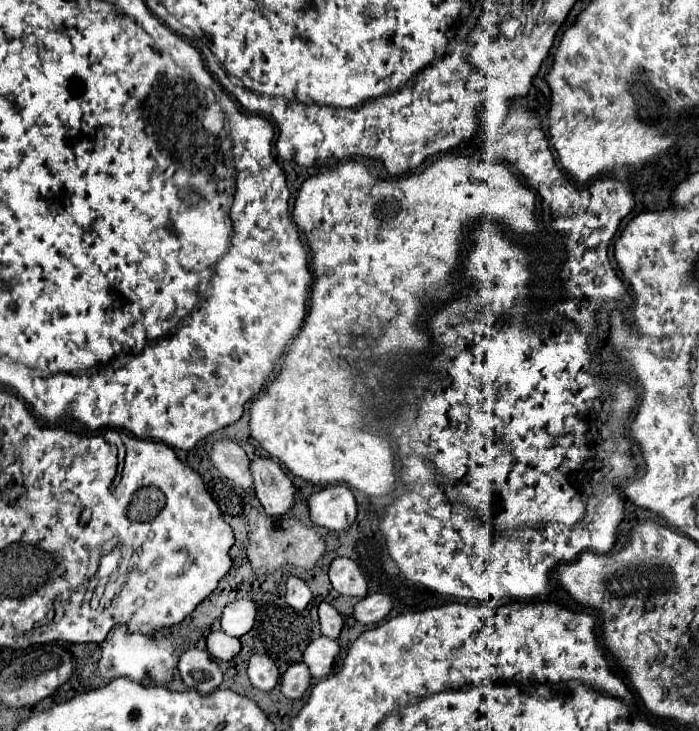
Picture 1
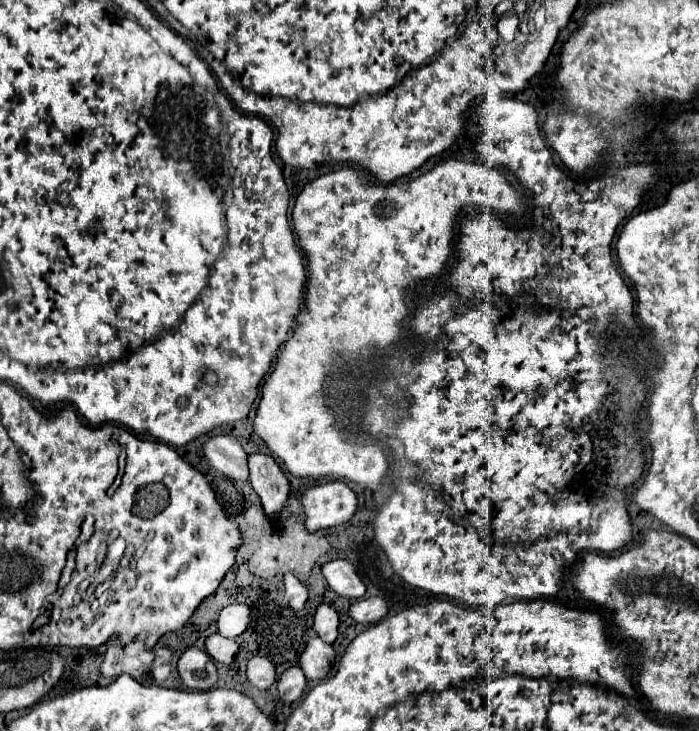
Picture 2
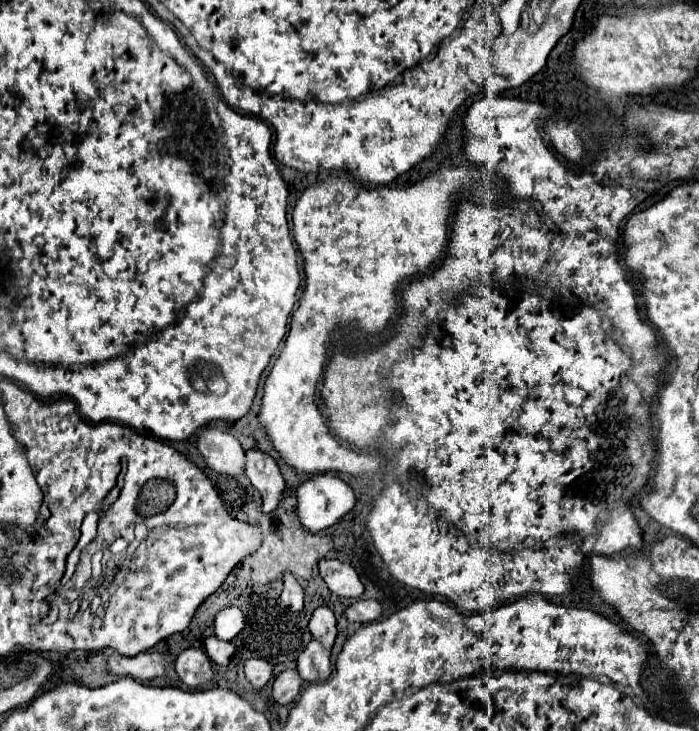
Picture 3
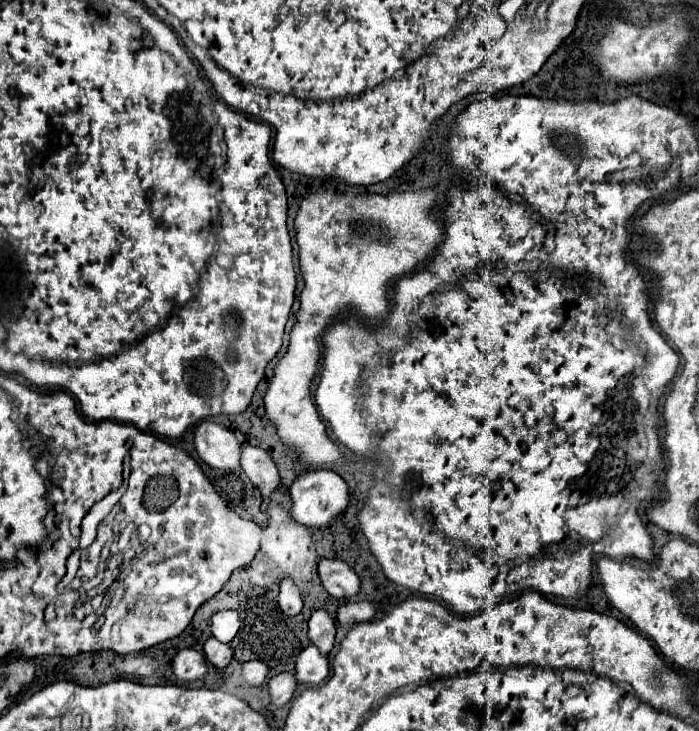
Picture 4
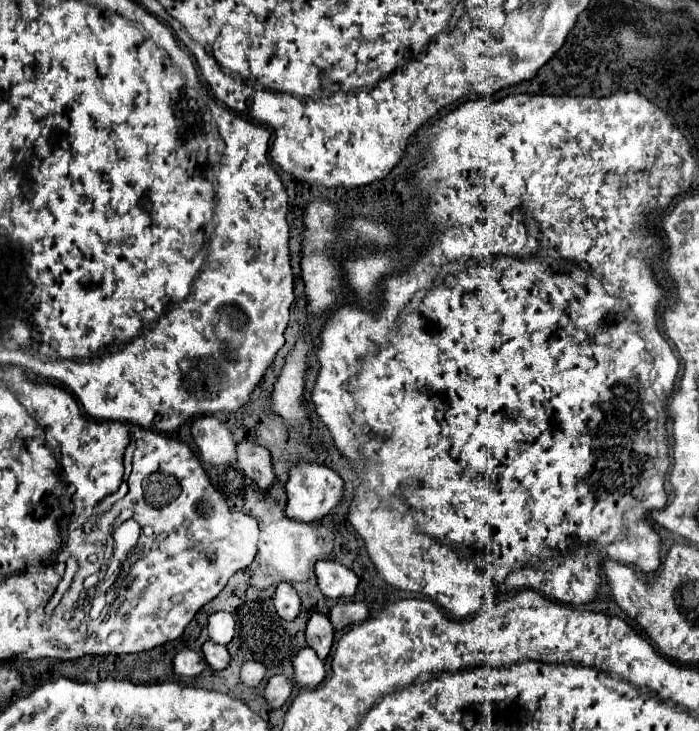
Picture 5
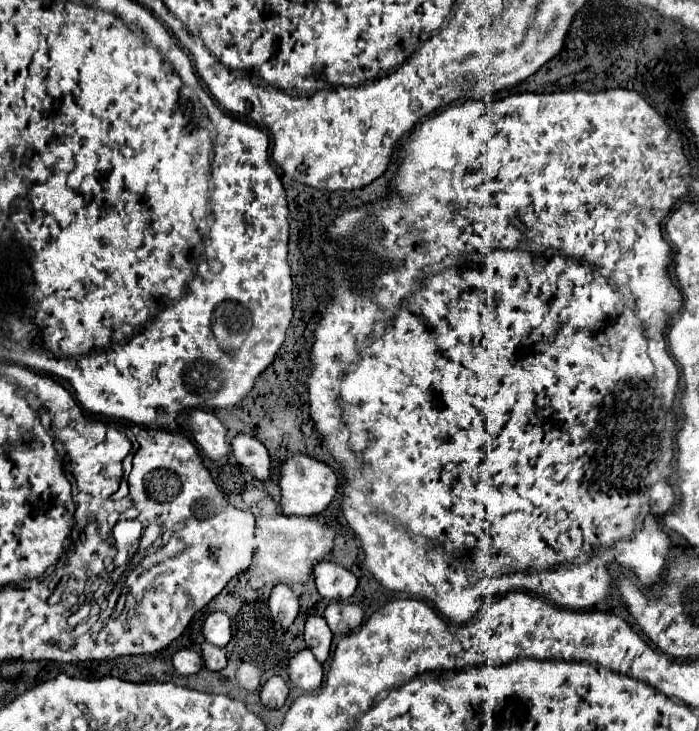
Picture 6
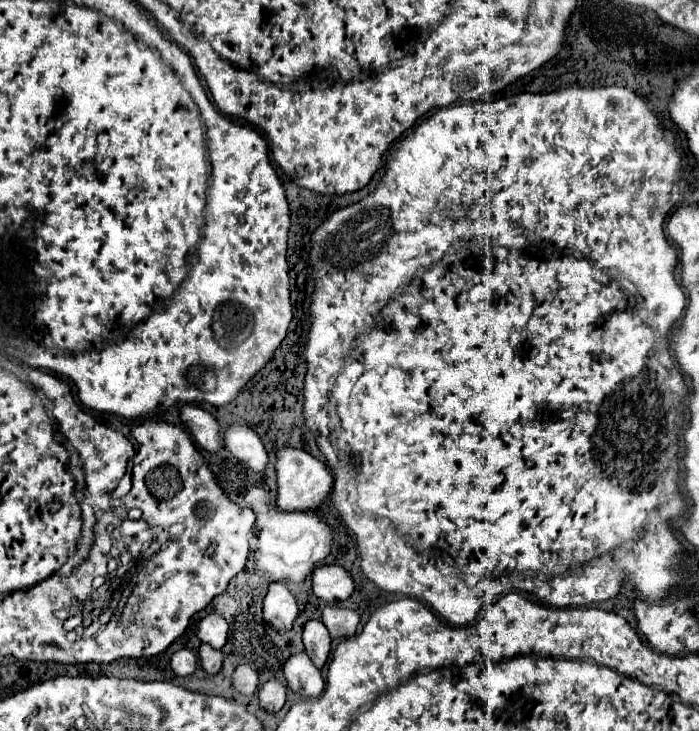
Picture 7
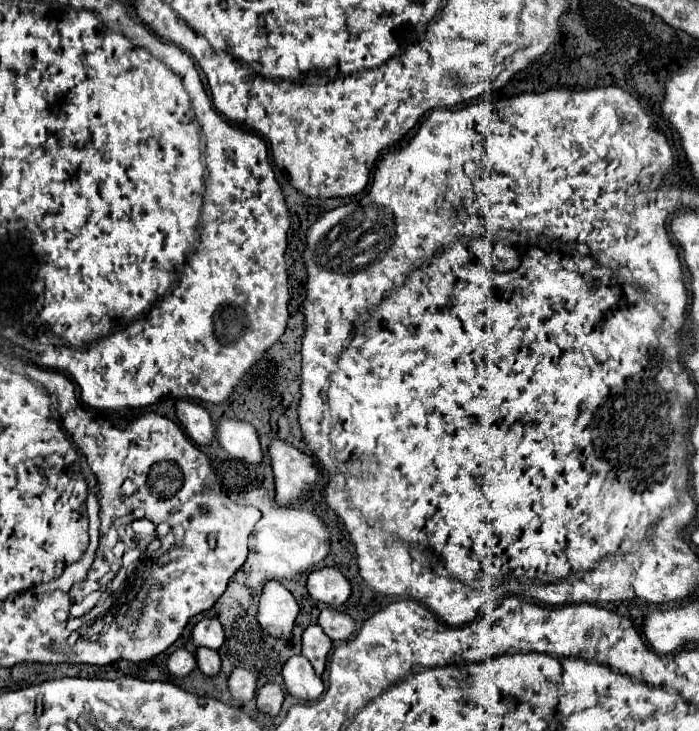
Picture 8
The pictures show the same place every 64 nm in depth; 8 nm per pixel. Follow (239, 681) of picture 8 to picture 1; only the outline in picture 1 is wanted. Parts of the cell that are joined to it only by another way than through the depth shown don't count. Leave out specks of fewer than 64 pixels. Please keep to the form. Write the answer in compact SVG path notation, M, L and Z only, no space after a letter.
M254 654L248 664L248 678L258 690L272 690L280 680L280 670L270 656Z

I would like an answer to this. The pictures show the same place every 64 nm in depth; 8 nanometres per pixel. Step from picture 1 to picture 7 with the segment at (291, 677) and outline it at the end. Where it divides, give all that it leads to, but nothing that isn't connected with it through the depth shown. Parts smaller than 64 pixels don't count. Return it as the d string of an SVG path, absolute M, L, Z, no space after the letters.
M272 678L258 690L258 698L262 708L268 712L278 712L286 702L286 686L280 680Z

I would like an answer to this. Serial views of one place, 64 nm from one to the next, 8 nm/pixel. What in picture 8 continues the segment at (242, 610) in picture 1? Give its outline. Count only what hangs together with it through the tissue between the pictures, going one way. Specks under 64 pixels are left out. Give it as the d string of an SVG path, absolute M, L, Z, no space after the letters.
M202 618L192 630L192 640L196 646L218 650L224 642L224 626L218 622L218 618Z

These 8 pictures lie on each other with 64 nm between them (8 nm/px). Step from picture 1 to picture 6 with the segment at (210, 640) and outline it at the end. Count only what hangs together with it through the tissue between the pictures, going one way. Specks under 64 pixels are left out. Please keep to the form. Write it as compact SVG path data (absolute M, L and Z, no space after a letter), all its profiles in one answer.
M202 644L202 658L208 670L222 670L226 666L226 650L214 644Z

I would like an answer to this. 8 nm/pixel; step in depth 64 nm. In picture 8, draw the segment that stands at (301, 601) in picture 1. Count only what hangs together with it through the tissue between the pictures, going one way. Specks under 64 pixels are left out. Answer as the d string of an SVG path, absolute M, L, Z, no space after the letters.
M270 580L262 590L258 604L258 622L268 634L288 638L294 628L298 610L300 608L294 596L280 582Z

